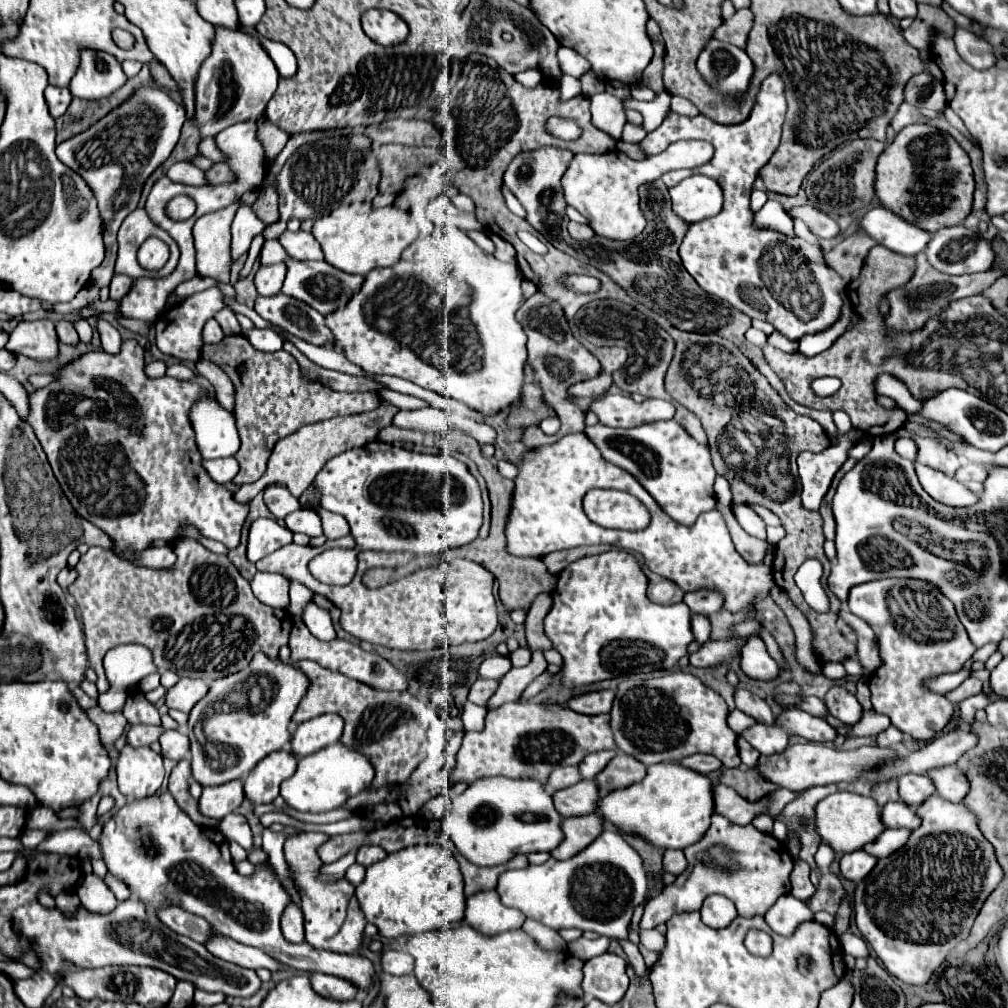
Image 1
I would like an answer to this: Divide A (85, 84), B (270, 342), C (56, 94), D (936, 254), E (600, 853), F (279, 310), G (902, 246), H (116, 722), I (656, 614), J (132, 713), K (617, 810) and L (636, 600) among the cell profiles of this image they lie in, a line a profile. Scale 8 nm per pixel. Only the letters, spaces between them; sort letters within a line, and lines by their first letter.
A
B
C
D
E
F
G
H
I L
J
K

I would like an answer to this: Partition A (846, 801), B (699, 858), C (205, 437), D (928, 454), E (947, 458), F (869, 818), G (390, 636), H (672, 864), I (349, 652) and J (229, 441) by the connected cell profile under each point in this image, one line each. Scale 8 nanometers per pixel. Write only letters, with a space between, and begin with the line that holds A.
A F
B
C J
D E
G
H
I

